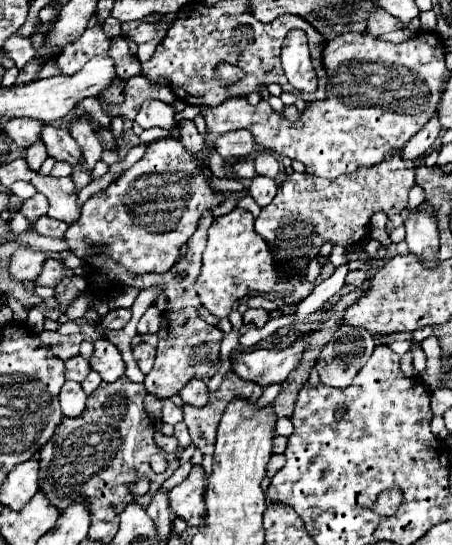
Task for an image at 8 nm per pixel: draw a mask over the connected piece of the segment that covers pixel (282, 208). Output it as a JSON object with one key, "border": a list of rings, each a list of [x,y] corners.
{"border":[[[393,151],[393,155],[385,155],[385,159],[377,167],[359,171],[359,177],[357,173],[345,173],[339,175],[337,179],[321,179],[309,173],[291,173],[279,185],[275,199],[261,209],[261,215],[255,219],[255,231],[265,235],[269,247],[273,247],[275,261],[279,263],[287,263],[291,259],[313,259],[317,257],[319,247],[325,241],[343,247],[361,243],[369,233],[369,219],[375,211],[385,211],[387,215],[393,215],[407,207],[407,195],[415,185],[413,167],[415,167],[413,161],[403,161],[399,157],[399,151]]]}

